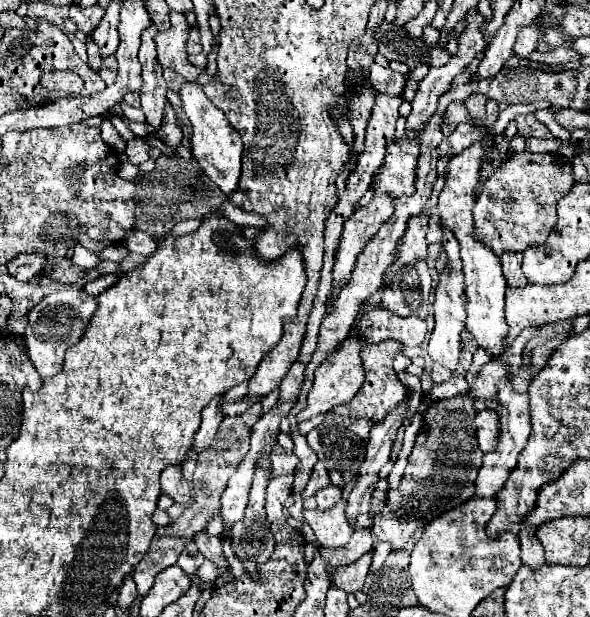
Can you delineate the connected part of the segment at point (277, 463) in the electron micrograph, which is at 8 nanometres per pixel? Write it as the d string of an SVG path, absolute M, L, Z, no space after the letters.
M277 447L270 456L272 462L270 468L270 478L277 478L287 474L293 474L298 465L298 458L293 452L287 452L281 447Z

